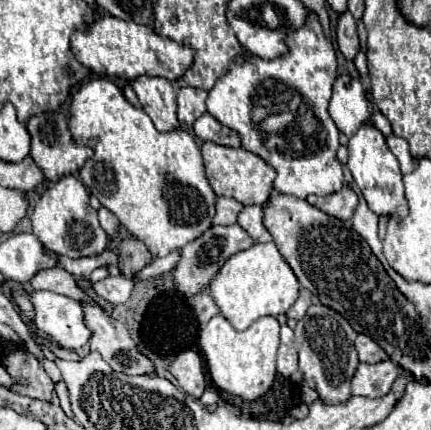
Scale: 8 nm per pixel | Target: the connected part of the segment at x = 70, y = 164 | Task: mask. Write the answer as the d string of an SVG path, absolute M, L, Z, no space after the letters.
M44 111L40 115L34 115L28 119L26 129L32 137L30 143L30 155L38 163L38 167L46 173L46 179L56 181L58 177L64 177L66 173L74 175L82 169L82 165L94 155L94 149L88 145L80 145L68 129L68 115L60 111Z

